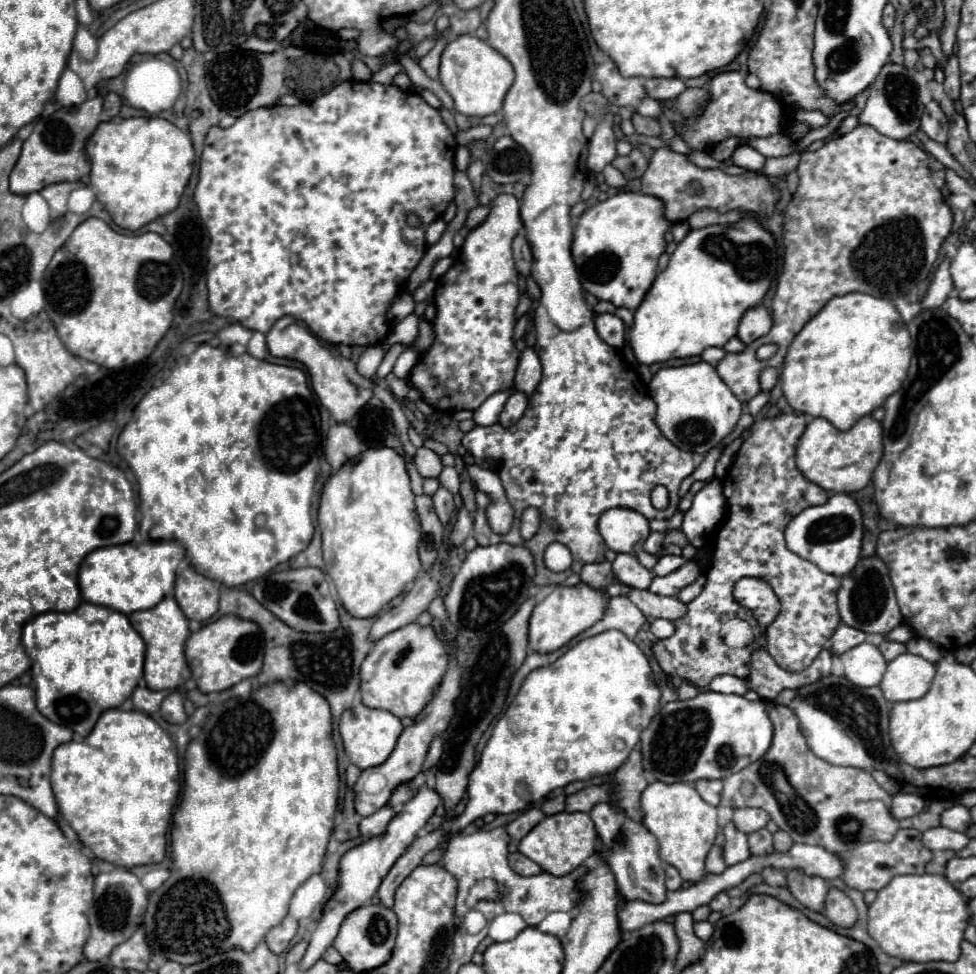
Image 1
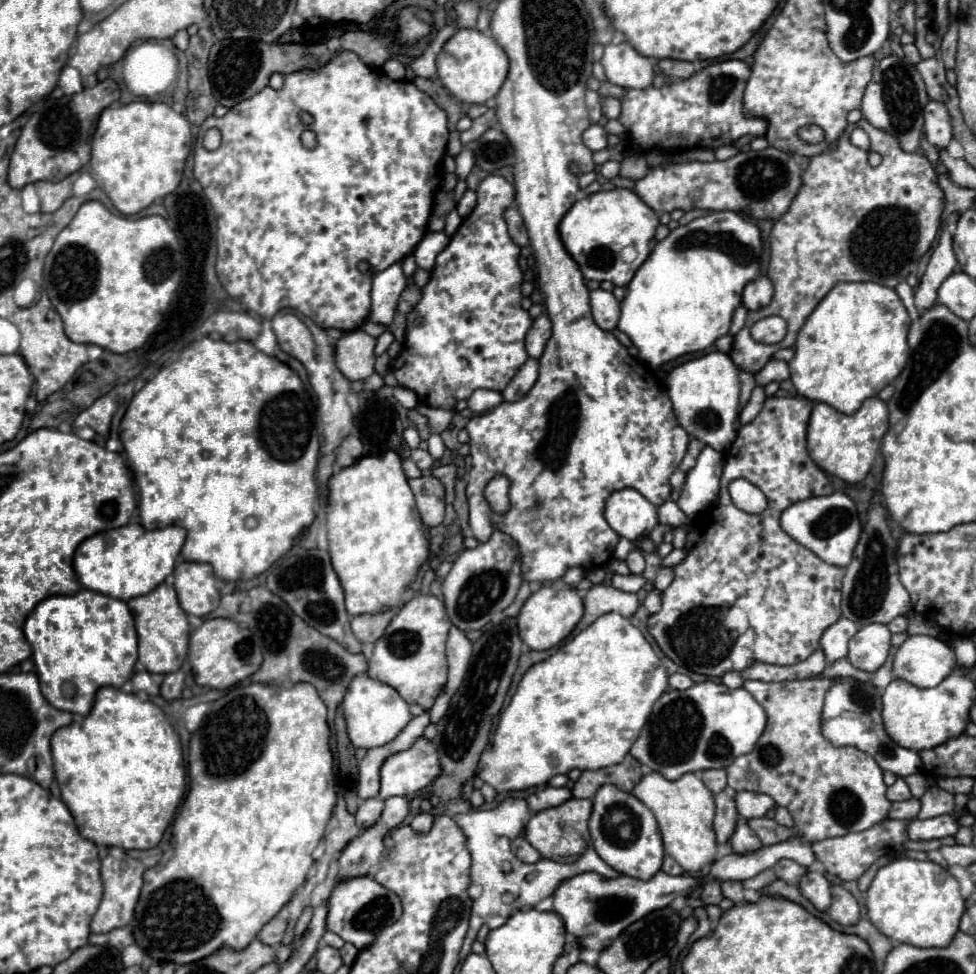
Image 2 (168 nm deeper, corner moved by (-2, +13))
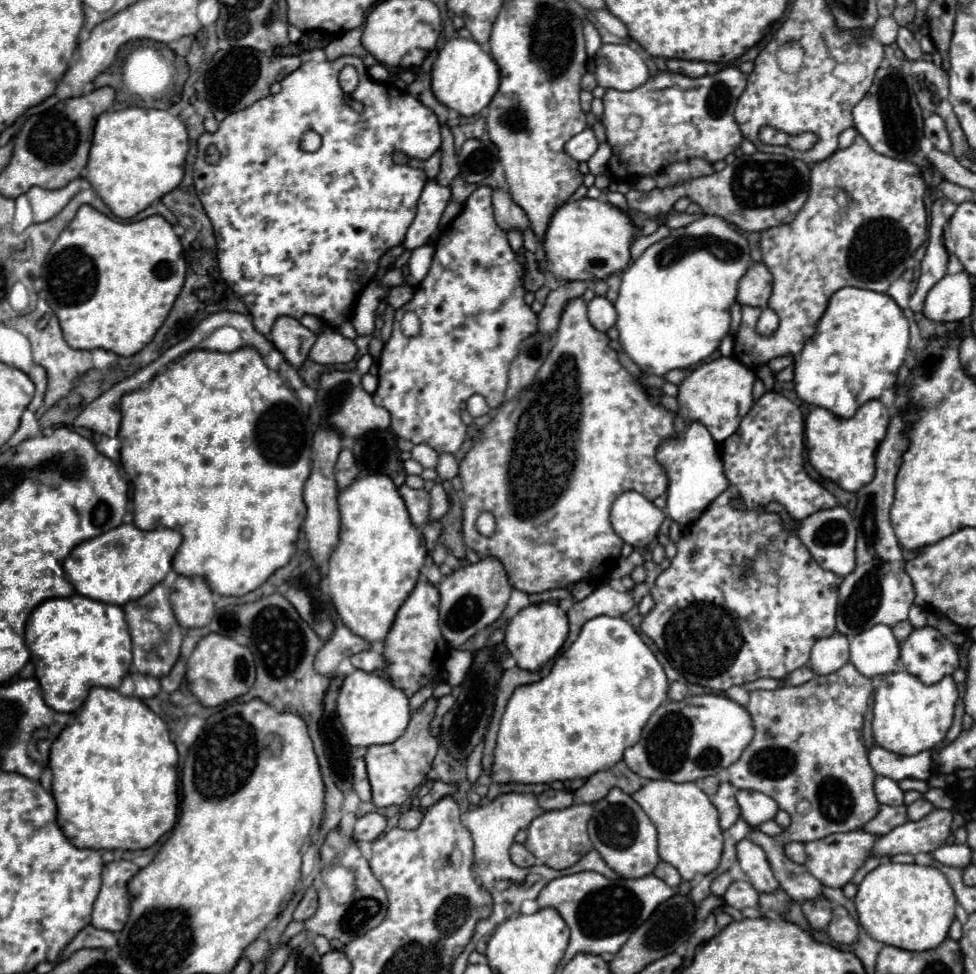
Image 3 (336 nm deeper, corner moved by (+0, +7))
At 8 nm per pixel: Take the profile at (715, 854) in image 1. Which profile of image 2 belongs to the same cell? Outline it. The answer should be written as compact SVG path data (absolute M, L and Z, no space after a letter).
M721 792L715 796L715 804L717 804L717 812L715 812L713 830L717 836L717 844L725 844L729 840L729 836L733 834L735 824L737 824L735 802L725 792Z

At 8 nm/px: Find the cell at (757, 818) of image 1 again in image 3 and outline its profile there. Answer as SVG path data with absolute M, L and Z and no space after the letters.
M739 790L737 802L741 806L741 818L753 828L767 822L767 820L773 820L779 810L775 800L771 800L767 794L761 794L761 792Z

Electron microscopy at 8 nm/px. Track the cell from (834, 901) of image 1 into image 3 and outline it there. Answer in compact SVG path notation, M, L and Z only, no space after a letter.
M835 908L833 910L833 920L827 926L827 934L837 942L837 944L853 944L857 940L859 926L857 922L847 914L845 908Z

